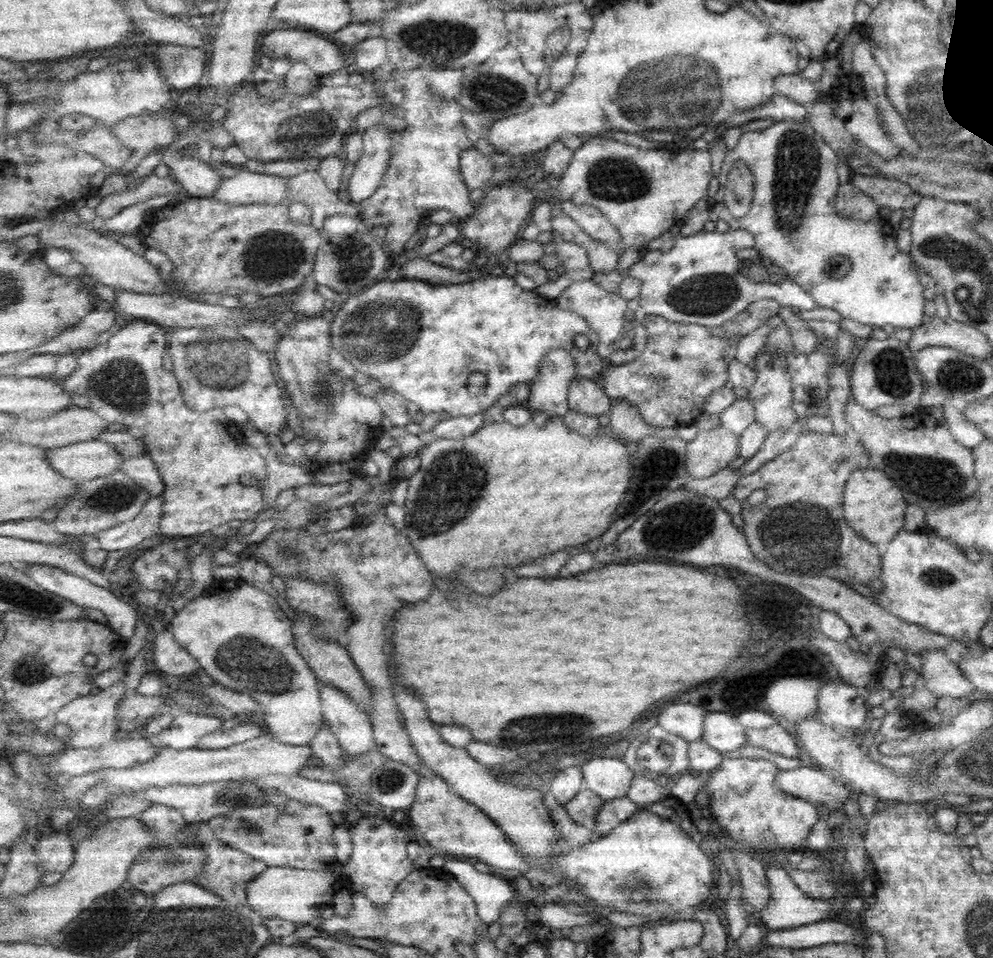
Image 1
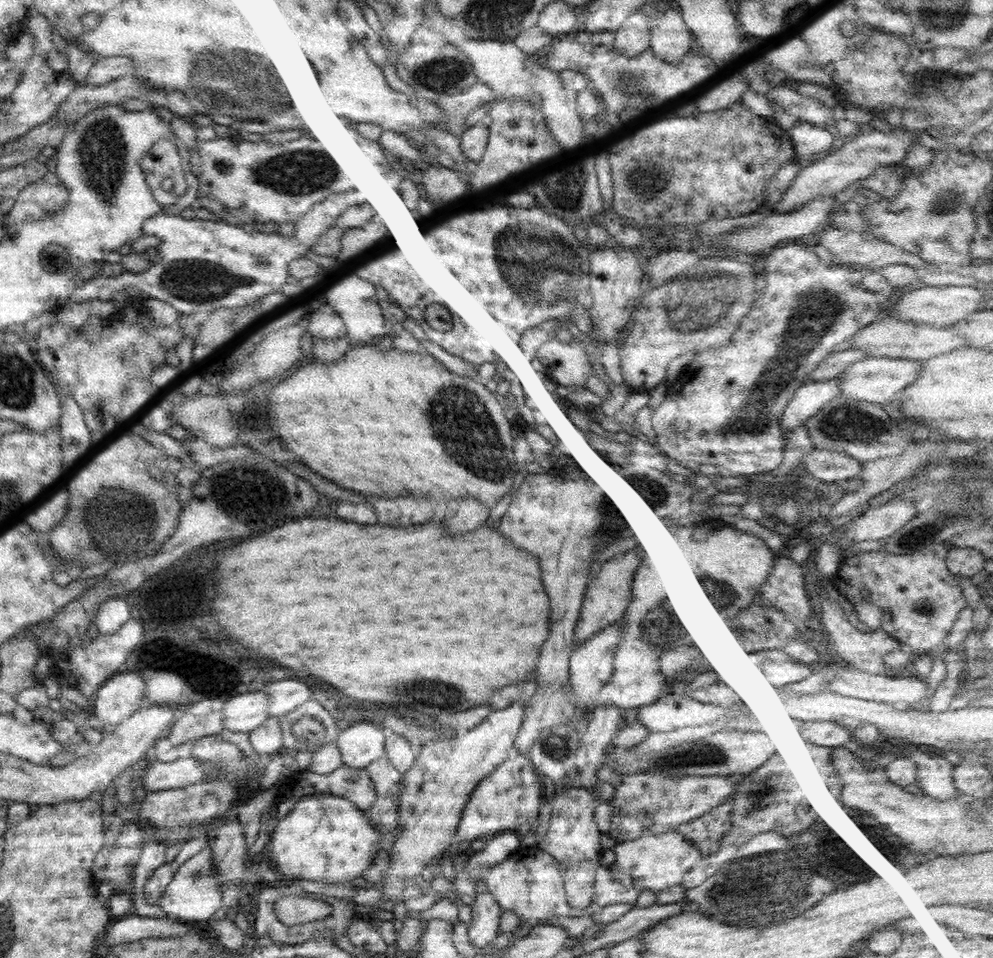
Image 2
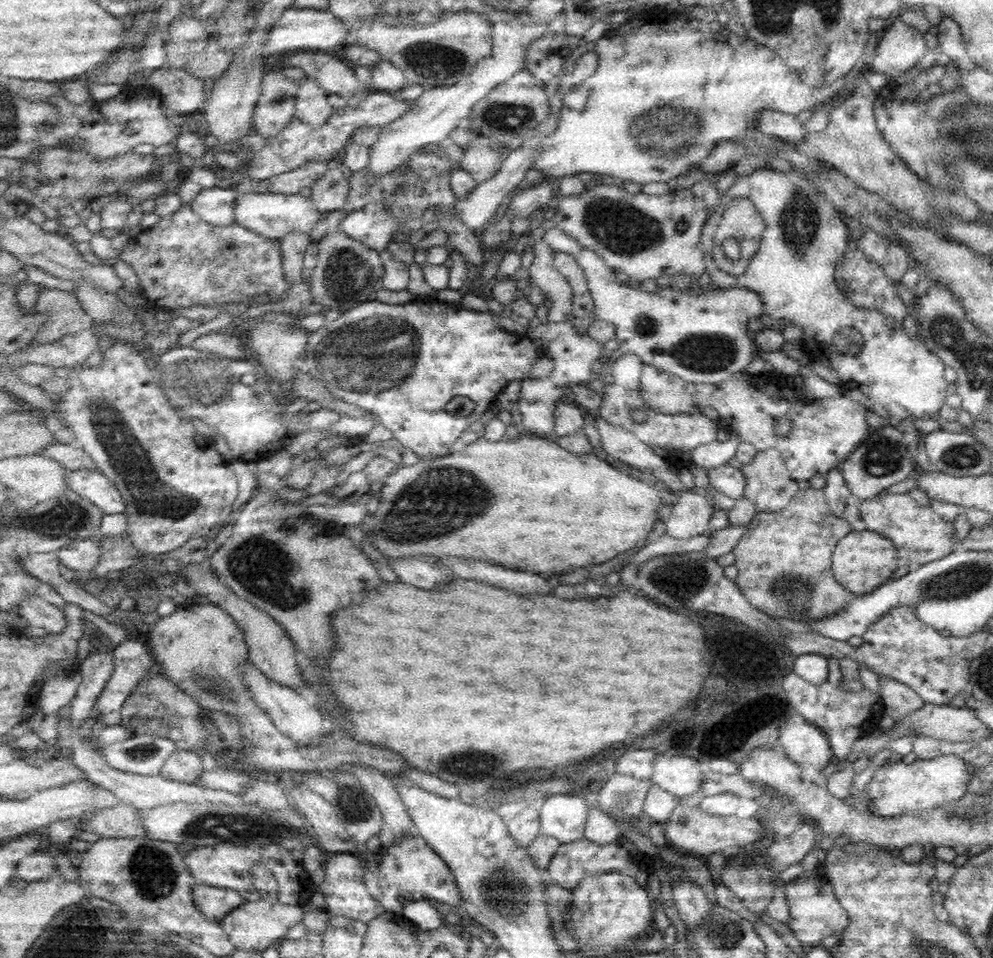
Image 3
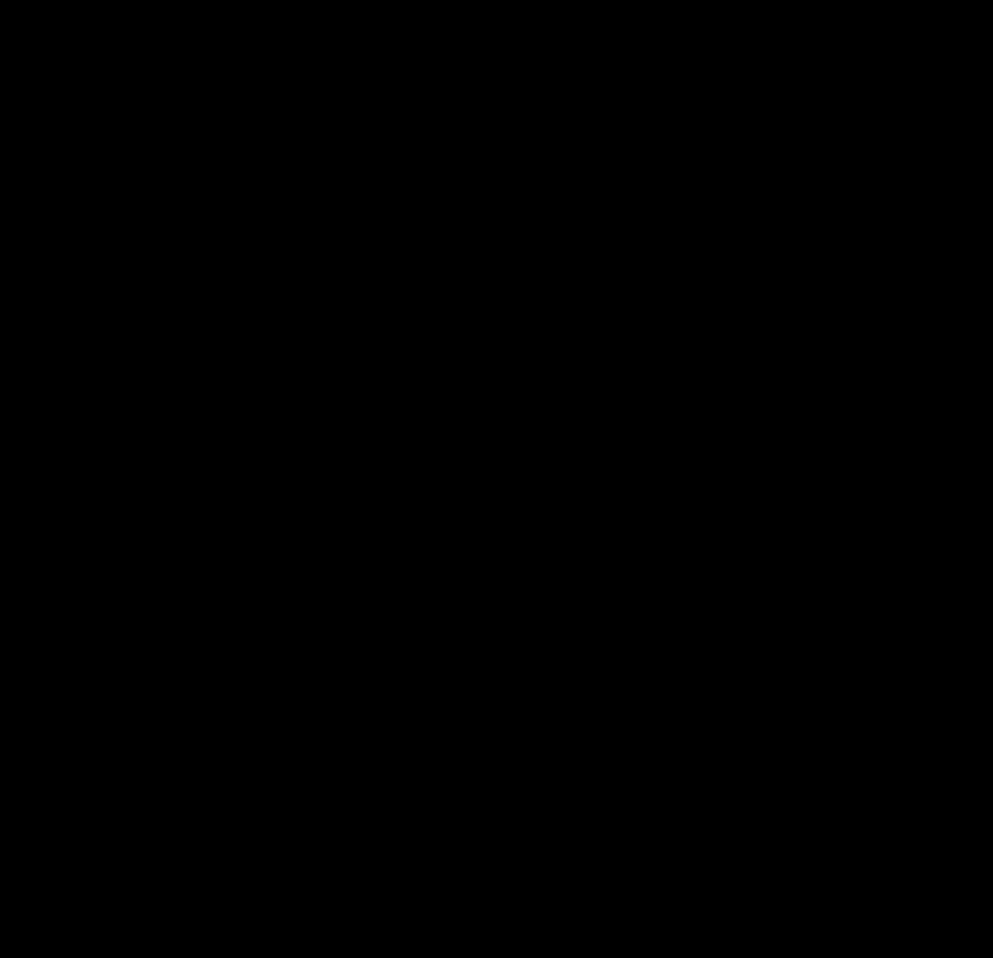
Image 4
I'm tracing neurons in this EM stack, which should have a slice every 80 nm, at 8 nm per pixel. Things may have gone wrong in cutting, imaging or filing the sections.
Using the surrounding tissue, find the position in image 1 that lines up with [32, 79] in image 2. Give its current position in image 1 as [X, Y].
[863, 94]

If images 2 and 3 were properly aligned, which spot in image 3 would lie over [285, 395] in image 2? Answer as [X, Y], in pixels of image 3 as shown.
[625, 492]

